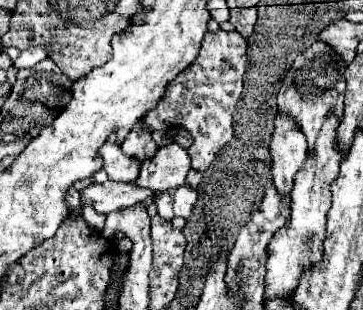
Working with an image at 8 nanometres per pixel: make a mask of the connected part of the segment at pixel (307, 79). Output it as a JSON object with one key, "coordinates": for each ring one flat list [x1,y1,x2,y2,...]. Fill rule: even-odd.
{"coordinates":[[315,42,309,46,303,54,299,54,291,66,291,70,285,74,281,82,281,90,277,94,279,112,287,118,291,118,295,124,299,124,301,132,307,136,309,150,315,148,315,142,319,138,319,130,327,116,333,112,337,120,343,120,343,94,345,94,345,68,347,64,329,50,323,42]]}

